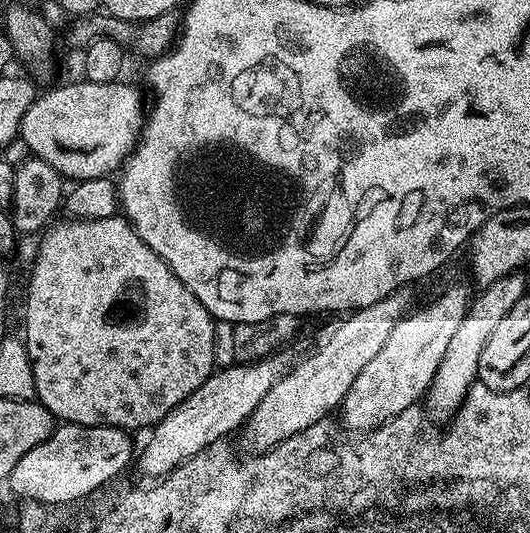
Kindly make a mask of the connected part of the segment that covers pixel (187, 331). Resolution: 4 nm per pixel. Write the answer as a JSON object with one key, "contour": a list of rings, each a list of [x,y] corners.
{"contour":[[[122,216],[106,218],[105,220],[75,220],[70,223],[72,226],[55,226],[51,224],[42,231],[38,239],[39,251],[35,254],[35,263],[31,266],[31,279],[27,282],[27,334],[25,333],[25,345],[27,355],[31,361],[31,371],[33,372],[33,384],[35,385],[35,398],[44,406],[55,420],[63,424],[73,426],[116,426],[128,432],[135,430],[146,431],[148,428],[156,426],[170,410],[177,408],[181,400],[189,397],[194,390],[200,386],[206,378],[216,369],[213,360],[213,328],[216,319],[197,300],[181,280],[137,236],[137,232],[132,228],[130,222]]]}

